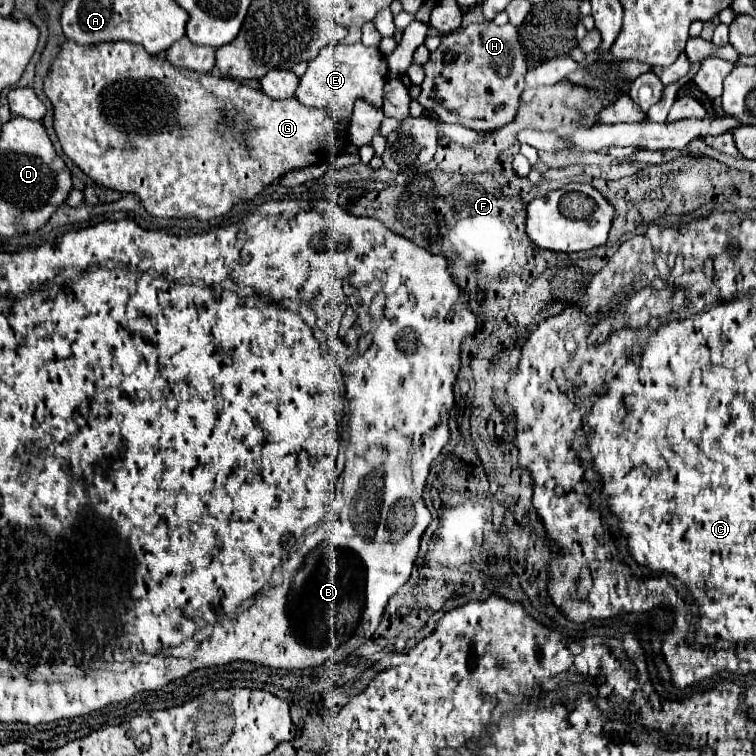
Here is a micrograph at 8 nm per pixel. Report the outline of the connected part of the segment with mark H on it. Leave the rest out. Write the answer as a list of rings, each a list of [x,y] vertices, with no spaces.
[[[492,22],[470,24],[464,30],[442,36],[438,50],[430,52],[430,58],[424,64],[426,78],[422,82],[422,94],[418,96],[418,102],[444,122],[458,122],[472,130],[492,132],[514,120],[520,106],[520,94],[526,88],[524,72],[526,72],[524,54],[520,48],[518,30],[512,24],[504,26],[494,26]]]

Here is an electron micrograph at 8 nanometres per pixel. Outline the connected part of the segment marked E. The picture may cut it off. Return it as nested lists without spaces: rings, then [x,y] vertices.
[[[344,42],[328,44],[320,50],[320,54],[308,62],[306,74],[300,78],[300,86],[296,90],[296,100],[300,100],[304,106],[312,108],[328,108],[332,110],[332,116],[338,120],[348,118],[352,114],[352,106],[356,98],[364,98],[372,102],[374,106],[382,106],[382,86],[388,78],[388,66],[386,58],[380,56],[378,48],[368,48],[362,42],[356,42],[352,46]]]

